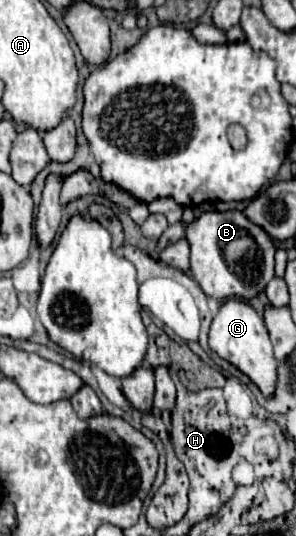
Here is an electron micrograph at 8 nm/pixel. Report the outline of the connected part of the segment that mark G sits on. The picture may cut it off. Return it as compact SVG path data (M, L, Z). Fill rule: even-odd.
M229 298L227 302L223 302L219 312L213 316L209 328L209 348L221 358L229 360L233 366L237 366L243 374L247 374L267 398L273 394L277 380L277 360L273 356L273 346L263 318L245 300Z

